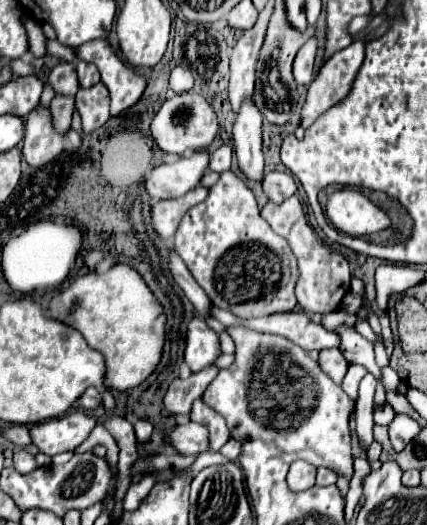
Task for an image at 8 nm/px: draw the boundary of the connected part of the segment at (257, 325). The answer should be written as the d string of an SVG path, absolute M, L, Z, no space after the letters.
M211 309L211 315L221 321L225 327L233 327L235 323L253 331L261 333L277 333L281 337L287 337L295 345L299 345L305 351L321 351L327 347L339 347L341 337L337 333L331 333L323 329L319 323L313 323L303 313L291 311L291 313L279 313L269 315L261 319L235 319L235 315L223 311L223 309Z

